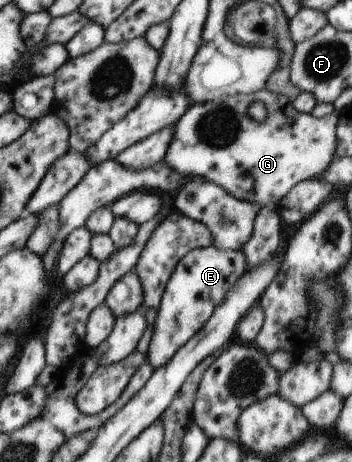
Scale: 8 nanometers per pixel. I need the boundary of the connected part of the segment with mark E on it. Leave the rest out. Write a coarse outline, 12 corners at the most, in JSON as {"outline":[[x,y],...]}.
{"outline":[[240,250],[183,256],[149,342],[156,370],[201,330],[246,272]]}

